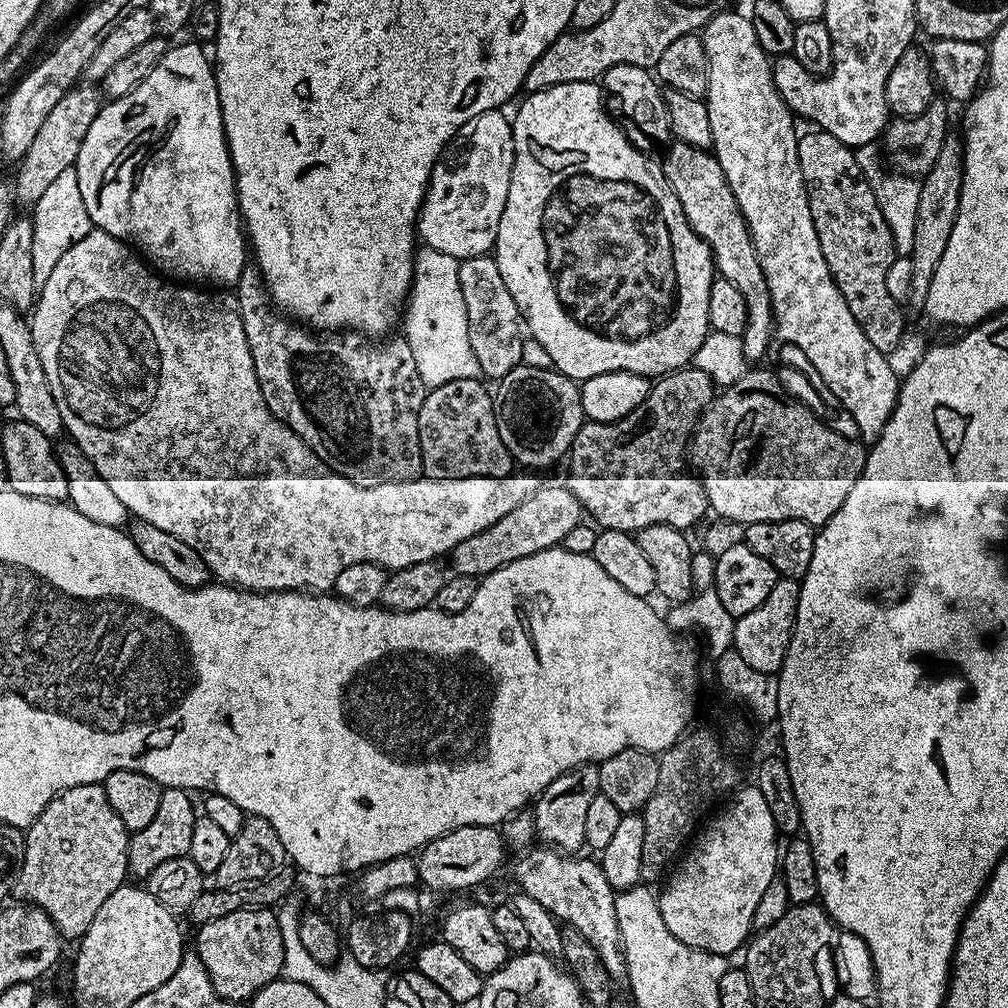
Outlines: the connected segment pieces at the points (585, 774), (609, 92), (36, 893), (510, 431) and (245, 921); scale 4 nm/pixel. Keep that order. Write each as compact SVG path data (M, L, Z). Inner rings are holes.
M580 764L569 772L563 772L534 801L536 834L545 845L561 853L572 854L585 847L586 814L590 802L600 795L600 770L596 764Z
M629 64L610 66L602 77L602 92L606 97L607 111L639 152L652 154L655 148L667 149L673 135L664 101L665 89L649 69Z
M103 783L83 784L60 792L26 830L24 861L15 895L37 904L56 923L65 941L79 941L102 902L125 883L128 875L128 828L114 814ZM20 895L20 896L19 896Z
M520 364L495 385L496 425L513 461L524 470L548 468L571 453L578 430L586 423L580 384L555 368L538 369Z
M249 906L240 908L237 912L226 914L222 918L214 918L214 922L199 925L194 950L206 966L206 974L214 986L214 990L224 1000L248 1002L258 990L262 990L271 980L281 979L283 970L284 948L282 932L279 930L279 918L271 907L258 908Z

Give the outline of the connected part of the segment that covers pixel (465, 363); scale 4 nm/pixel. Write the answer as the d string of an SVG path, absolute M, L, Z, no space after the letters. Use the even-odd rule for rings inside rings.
M427 246L421 247L415 257L412 289L402 313L402 335L410 346L410 354L414 354L424 387L431 390L458 378L475 380L481 371L474 350L470 350L466 302L462 298L462 282L458 282L460 261Z

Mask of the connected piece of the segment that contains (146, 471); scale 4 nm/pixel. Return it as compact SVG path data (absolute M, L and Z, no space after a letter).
M93 227L92 231L86 234L86 238L74 242L74 246L70 246L70 250L66 250L66 254L62 254L62 258L54 265L54 270L50 270L50 278L46 278L46 282L39 285L35 305L30 312L30 323L34 345L37 346L38 356L42 360L42 367L46 372L46 381L48 381L50 390L53 391L54 399L58 404L58 409L61 411L62 422L67 435L80 447L82 454L86 454L86 458L90 458L90 462L94 462L94 470L98 470L98 474L106 482L106 486L110 486L110 490L114 490L114 498L119 498L122 501L122 506L126 506L135 519L150 522L154 526L158 526L158 530L166 530L166 534L174 534L174 538L182 538L182 542L186 542L186 546L190 546L203 558L209 573L217 581L241 590L262 593L311 590L316 594L324 594L335 585L338 574L342 574L342 570L346 570L346 566L354 566L354 562L370 562L382 566L385 570L395 570L414 566L414 562L436 560L440 558L443 552L444 555L451 553L452 549L458 546L458 542L462 542L466 538L474 538L474 534L486 530L486 526L494 526L494 522L498 522L498 518L510 514L510 510L514 510L514 506L526 502L526 498L530 498L530 494L534 494L542 486L542 480L536 477L539 475L529 474L524 470L517 471L510 476L471 476L470 478L430 478L424 476L415 480L390 482L378 486L358 486L354 482L350 482L350 478L332 472L314 455L310 446L306 446L306 442L302 442L302 438L298 438L298 434L291 432L266 406L266 402L262 398L262 390L258 386L258 374L254 374L254 358L250 358L250 346L246 342L246 330L242 326L242 318L235 295L228 290L205 290L200 286L185 286L183 283L173 282L171 279L165 278L153 271L125 241L106 234L101 228Z

